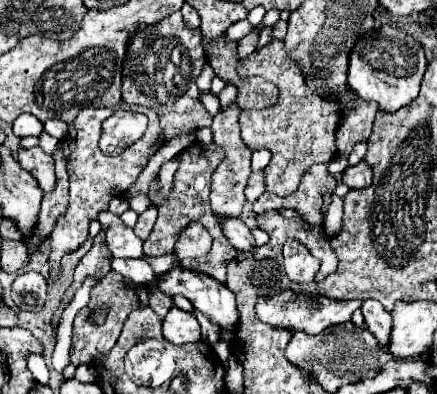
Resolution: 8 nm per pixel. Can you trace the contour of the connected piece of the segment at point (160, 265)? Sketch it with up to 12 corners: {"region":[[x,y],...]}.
{"region":[[169,255],[145,259],[157,274],[169,272],[180,266],[180,262]]}

